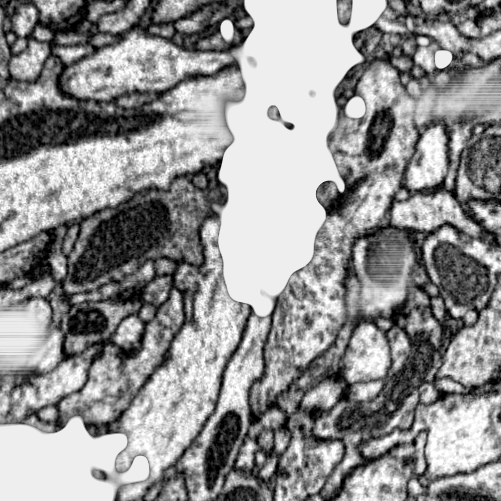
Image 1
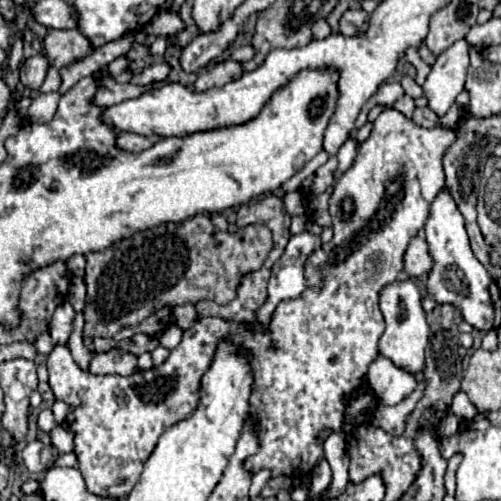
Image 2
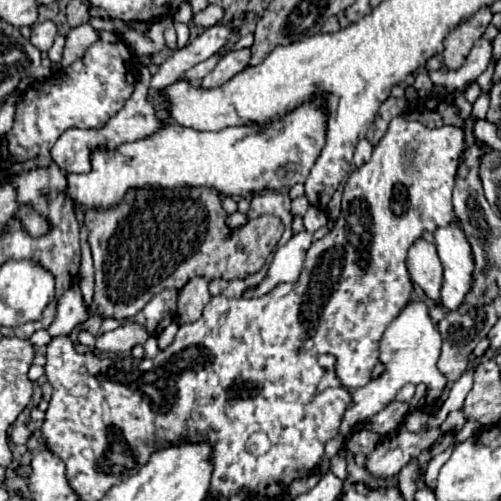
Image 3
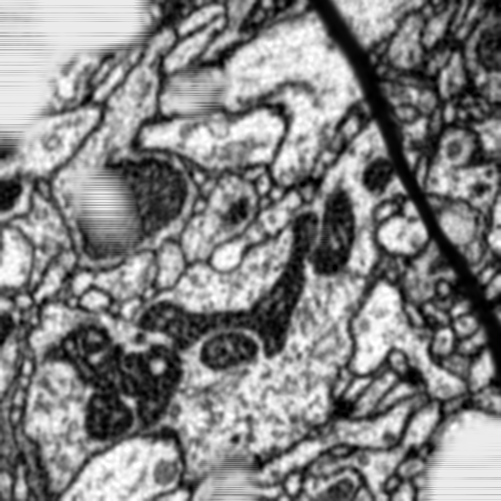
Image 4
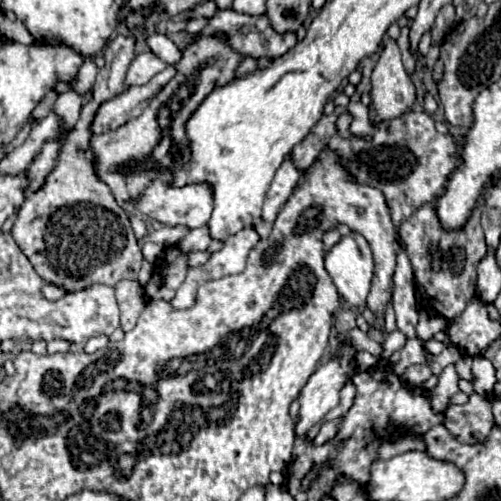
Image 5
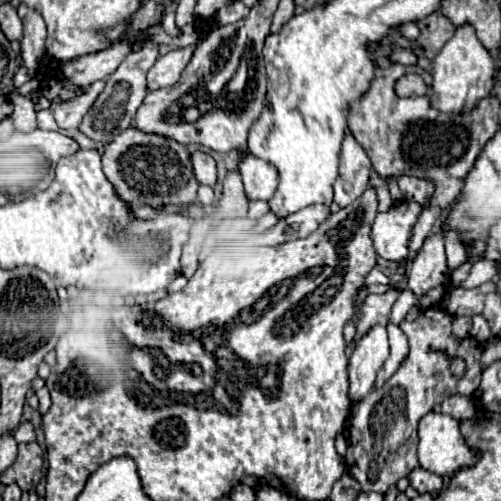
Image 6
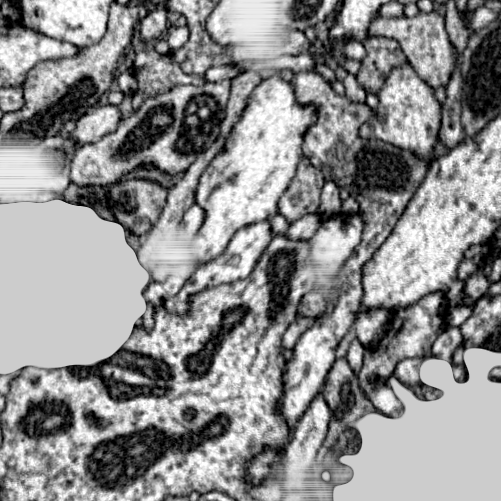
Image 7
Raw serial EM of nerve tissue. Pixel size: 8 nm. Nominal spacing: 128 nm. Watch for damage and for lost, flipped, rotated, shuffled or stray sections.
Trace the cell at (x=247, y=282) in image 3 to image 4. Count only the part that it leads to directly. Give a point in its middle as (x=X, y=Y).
(x=206, y=232)

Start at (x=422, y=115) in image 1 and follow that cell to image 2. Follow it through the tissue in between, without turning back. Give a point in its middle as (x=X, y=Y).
(x=452, y=118)

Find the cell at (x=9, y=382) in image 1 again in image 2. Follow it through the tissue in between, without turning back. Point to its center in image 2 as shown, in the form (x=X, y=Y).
(x=60, y=437)

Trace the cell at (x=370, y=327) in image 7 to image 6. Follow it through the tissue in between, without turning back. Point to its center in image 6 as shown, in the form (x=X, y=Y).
(x=429, y=269)

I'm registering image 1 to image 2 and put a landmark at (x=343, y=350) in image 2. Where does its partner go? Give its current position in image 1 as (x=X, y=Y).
(x=315, y=320)

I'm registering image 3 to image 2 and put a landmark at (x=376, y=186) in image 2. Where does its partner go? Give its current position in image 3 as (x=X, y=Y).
(x=388, y=179)

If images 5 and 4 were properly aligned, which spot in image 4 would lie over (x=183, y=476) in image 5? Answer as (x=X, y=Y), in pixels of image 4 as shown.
(x=211, y=434)

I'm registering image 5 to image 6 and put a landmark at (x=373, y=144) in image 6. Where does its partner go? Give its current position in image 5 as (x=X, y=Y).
(x=303, y=169)

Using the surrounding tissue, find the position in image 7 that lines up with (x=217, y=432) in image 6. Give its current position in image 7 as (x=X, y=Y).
(x=171, y=452)

